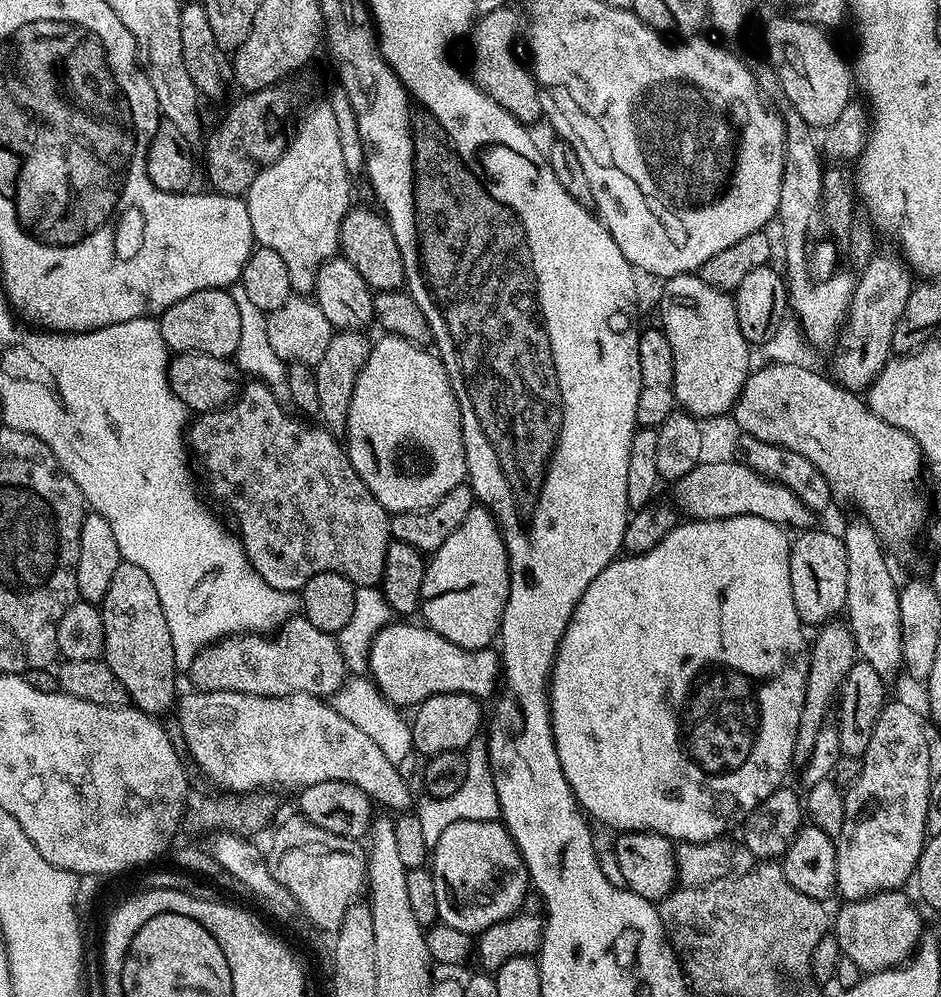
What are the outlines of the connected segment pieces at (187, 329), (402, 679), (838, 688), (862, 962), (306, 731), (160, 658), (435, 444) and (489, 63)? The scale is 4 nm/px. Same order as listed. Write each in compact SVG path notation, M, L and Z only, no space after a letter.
M207 288L198 290L182 302L174 302L158 317L160 333L164 345L173 353L201 352L211 356L225 358L235 357L238 350L238 340L241 337L241 315L238 306L228 290L222 288Z
M391 622L384 628L378 630L369 646L368 672L370 677L380 688L380 692L389 703L400 710L406 709L407 704L419 706L423 700L438 694L466 694L477 698L484 698L484 695L495 693L498 688L498 681L502 676L499 655L491 647L479 648L478 650L466 650L462 646L454 646L442 634L438 634L433 628L423 623L408 624L412 622Z
M829 622L819 629L820 632L810 644L808 654L808 678L806 680L806 694L802 702L802 714L798 718L798 734L794 742L794 754L792 763L802 766L814 754L814 742L824 724L829 723L828 711L833 711L838 697L842 691L844 679L850 674L850 670L856 664L858 653L856 643L852 637L852 629L847 623Z
M907 891L879 892L861 900L841 903L840 913L834 916L834 934L841 953L858 964L861 973L884 972L909 959L925 935L920 912L912 905Z
M188 690L185 696L183 693L179 697L178 715L184 724L185 746L191 763L196 763L214 783L226 788L224 790L236 794L274 790L272 788L303 790L318 782L341 780L358 785L373 802L384 807L381 809L400 814L413 807L412 792L398 765L390 762L374 739L348 722L327 699L307 696L305 692L293 696L255 696Z
M127 562L120 563L99 610L104 623L102 659L110 666L114 678L122 682L129 701L147 716L160 718L171 713L178 700L174 642L170 642L170 626L166 626L158 590L154 590L154 582L150 582L146 570Z
M381 335L381 340L371 345L368 350L368 357L364 363L364 369L358 374L358 378L354 382L354 394L350 398L350 410L348 411L348 427L346 429L346 451L350 462L354 466L354 470L358 474L358 478L362 478L362 482L366 482L366 486L370 490L370 494L374 494L374 498L378 498L380 505L389 512L395 514L398 512L420 512L423 508L429 508L438 503L442 498L446 498L446 494L450 494L450 490L454 490L454 486L465 483L468 475L468 467L466 466L466 450L464 449L464 435L462 434L462 418L460 417L460 407L458 406L458 398L452 389L450 378L444 369L444 363L440 361L439 355L435 351L429 350L427 347L410 342L401 336Z
M505 6L493 10L490 14L479 17L473 23L470 33L472 40L472 68L470 75L479 84L481 90L494 102L498 102L514 118L518 118L523 124L535 125L536 119L544 116L544 107L540 101L540 93L536 87L536 77L532 75L527 63L519 64L512 53L512 47L516 44L516 35L522 32L522 16Z

